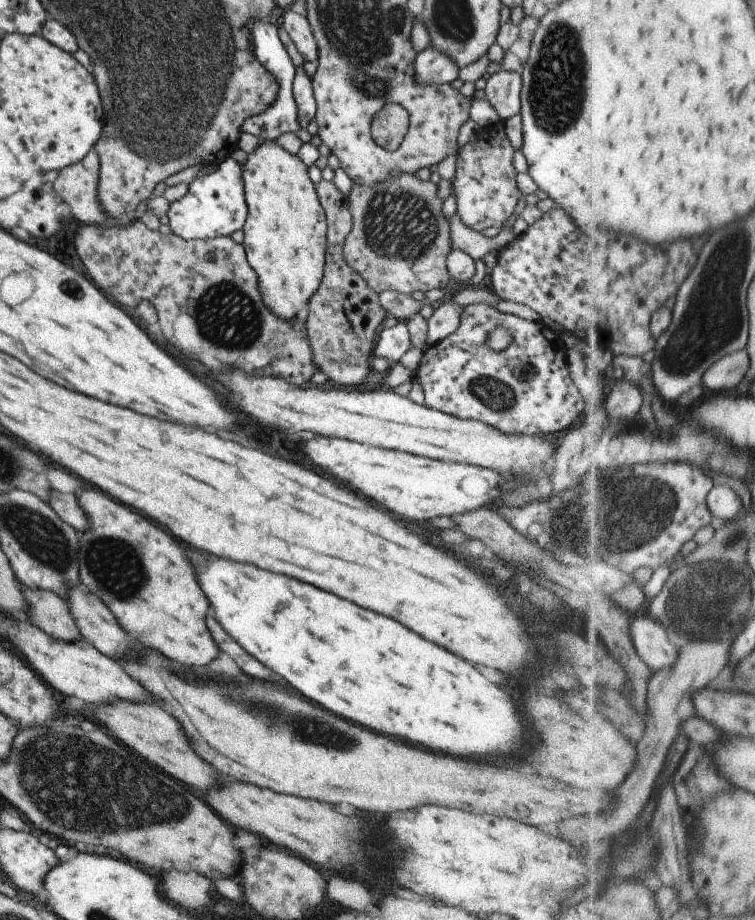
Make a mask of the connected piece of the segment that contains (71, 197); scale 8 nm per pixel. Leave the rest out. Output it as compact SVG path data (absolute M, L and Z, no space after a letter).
M94 148L78 162L59 170L54 192L72 210L78 222L102 227L118 227L126 224L105 214L97 197L99 181L99 156Z

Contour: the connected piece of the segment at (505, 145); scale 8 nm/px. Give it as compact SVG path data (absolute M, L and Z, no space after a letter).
M503 122L498 123L496 127L480 131L474 142L466 145L461 152L458 152L455 168L456 180L454 182L452 180L452 184L456 192L457 212L468 228L474 229L479 233L490 227L496 227L500 230L506 219L514 214L516 204L518 204L518 200L521 197L516 185L518 172L513 165L514 153L515 150L508 140Z

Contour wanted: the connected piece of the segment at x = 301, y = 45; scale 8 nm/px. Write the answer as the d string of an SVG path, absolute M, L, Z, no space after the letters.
M298 8L286 11L282 18L282 27L306 61L318 60L317 42L309 20L302 11Z

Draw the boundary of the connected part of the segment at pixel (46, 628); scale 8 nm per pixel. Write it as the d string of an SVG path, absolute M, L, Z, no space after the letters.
M22 584L21 591L29 605L28 619L38 628L61 641L82 638L69 606L59 594L50 589L33 589Z

